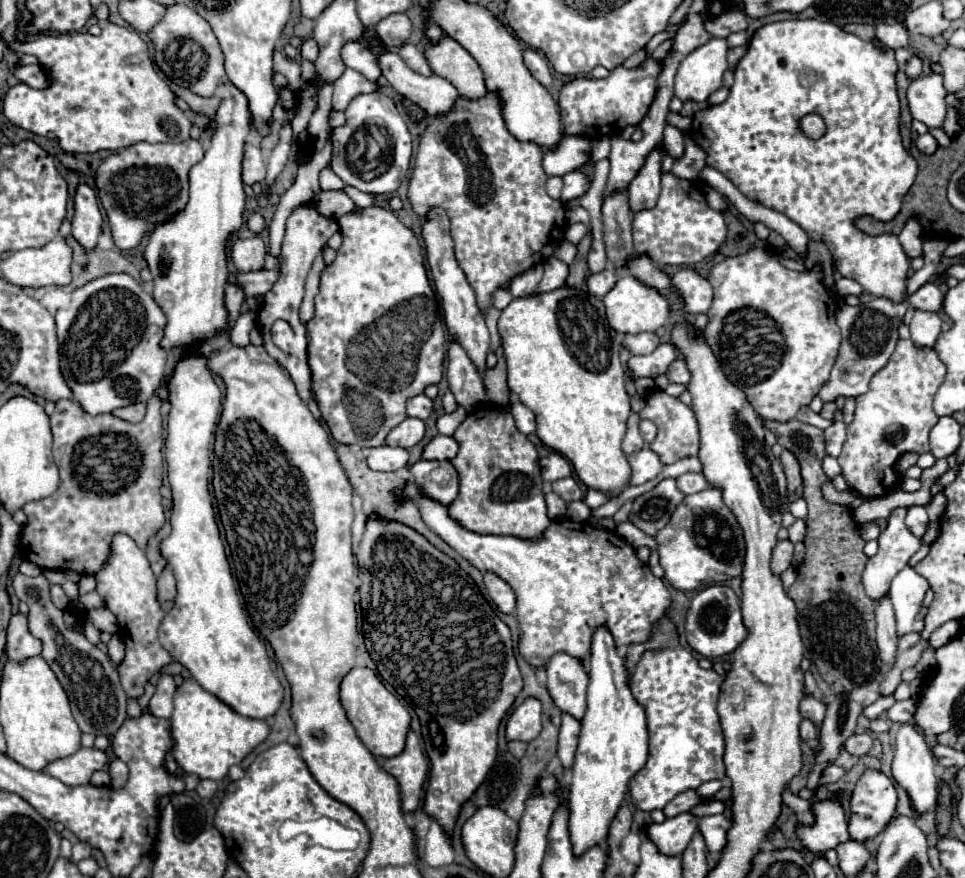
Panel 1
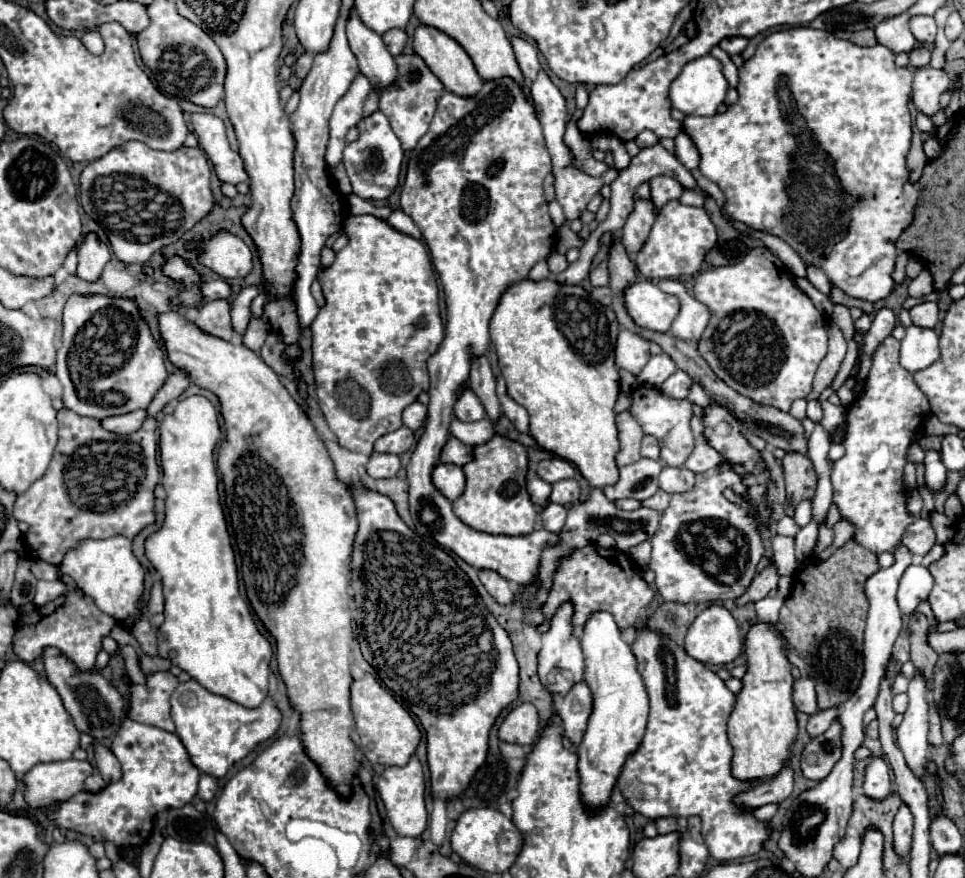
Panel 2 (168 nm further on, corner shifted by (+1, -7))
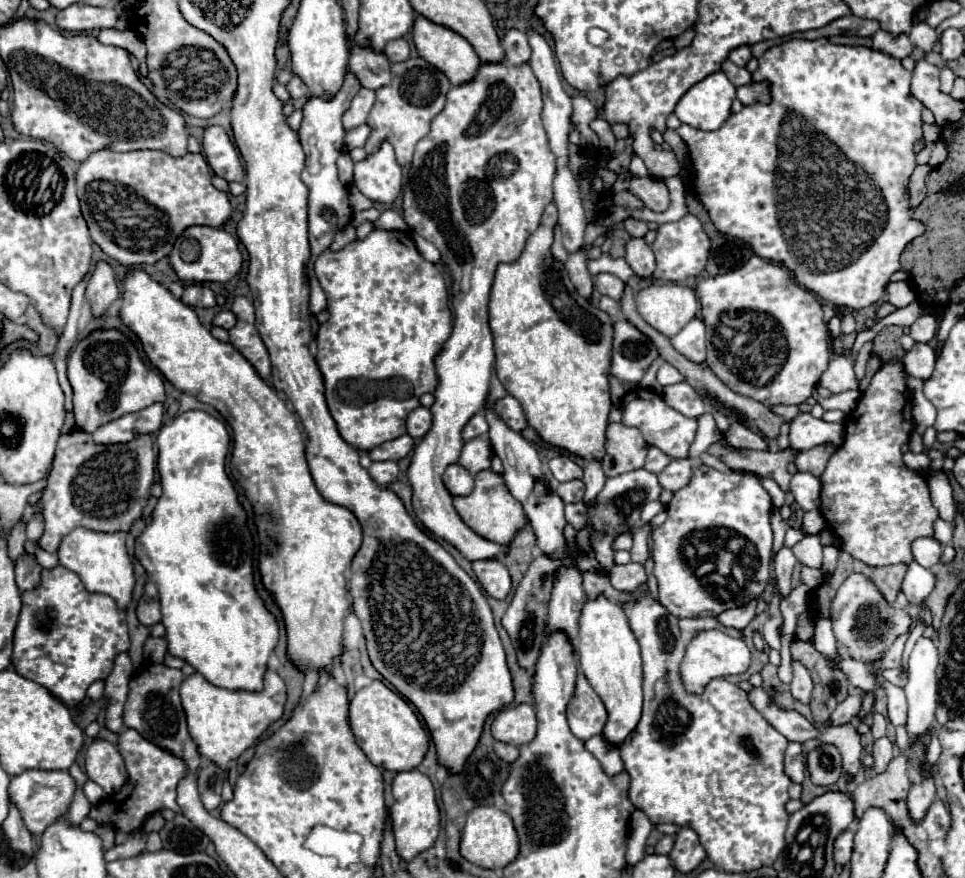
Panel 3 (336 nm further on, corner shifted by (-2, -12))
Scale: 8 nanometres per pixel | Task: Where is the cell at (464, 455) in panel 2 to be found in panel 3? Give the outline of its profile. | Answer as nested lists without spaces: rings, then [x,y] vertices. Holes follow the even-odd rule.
[[[478,436],[478,438],[472,438],[472,440],[464,442],[464,448],[462,448],[458,464],[464,466],[474,476],[480,470],[490,468],[490,458],[492,458],[492,446],[490,446],[488,438]]]

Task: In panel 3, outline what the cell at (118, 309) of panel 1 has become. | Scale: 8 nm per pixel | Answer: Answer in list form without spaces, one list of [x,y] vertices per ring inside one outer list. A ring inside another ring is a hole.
[[[92,330],[86,338],[78,340],[68,356],[68,380],[74,390],[74,418],[76,428],[94,432],[102,424],[108,424],[126,414],[148,408],[156,402],[164,402],[164,378],[162,374],[146,366],[136,344],[120,330]]]

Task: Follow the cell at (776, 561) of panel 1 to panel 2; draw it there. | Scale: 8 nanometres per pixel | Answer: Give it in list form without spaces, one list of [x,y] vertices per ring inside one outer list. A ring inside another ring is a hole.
[[[775,565],[765,567],[761,573],[757,573],[757,577],[753,579],[753,583],[747,587],[747,591],[739,599],[735,599],[735,605],[743,607],[747,603],[755,603],[755,601],[767,597],[767,593],[777,587],[777,581],[779,581],[777,567]]]

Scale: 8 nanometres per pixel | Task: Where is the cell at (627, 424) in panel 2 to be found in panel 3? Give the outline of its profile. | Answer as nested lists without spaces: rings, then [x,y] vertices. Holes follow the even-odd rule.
[[[608,424],[606,430],[606,456],[602,460],[608,478],[638,470],[644,466],[648,444],[638,428],[626,424]]]

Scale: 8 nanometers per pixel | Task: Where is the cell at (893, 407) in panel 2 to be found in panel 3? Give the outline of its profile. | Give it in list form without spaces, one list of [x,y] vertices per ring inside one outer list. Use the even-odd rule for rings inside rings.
[[[886,362],[874,374],[868,390],[858,400],[856,408],[844,420],[844,442],[828,460],[824,474],[820,476],[820,512],[828,520],[830,532],[840,538],[840,550],[852,554],[868,566],[910,564],[910,542],[920,536],[932,536],[932,522],[938,518],[938,510],[930,502],[926,480],[920,472],[908,470],[902,460],[902,446],[908,443],[914,429],[912,422],[912,388],[906,382],[902,362]]]

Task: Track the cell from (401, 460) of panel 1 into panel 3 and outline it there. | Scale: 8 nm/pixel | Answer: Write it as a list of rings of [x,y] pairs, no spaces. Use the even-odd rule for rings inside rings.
[[[372,462],[372,466],[368,468],[368,474],[372,476],[372,480],[380,486],[394,482],[398,478],[398,472],[400,470],[396,462]]]

